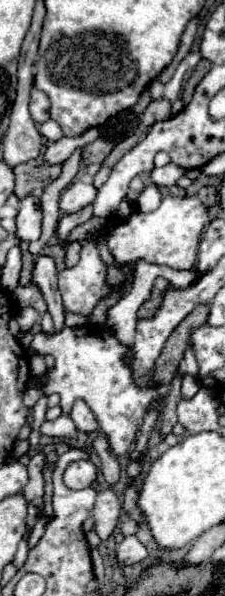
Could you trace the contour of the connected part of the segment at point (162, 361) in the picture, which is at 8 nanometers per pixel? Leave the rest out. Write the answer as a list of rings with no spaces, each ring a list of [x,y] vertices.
[[[199,305],[171,333],[171,337],[167,339],[167,343],[165,343],[165,347],[163,347],[157,363],[155,363],[155,369],[153,369],[153,381],[157,385],[171,383],[171,379],[175,377],[175,373],[179,369],[179,363],[183,359],[183,353],[185,353],[185,349],[189,345],[191,333],[197,327],[201,327],[201,325],[207,323],[207,315],[209,315],[209,307],[207,305]]]

